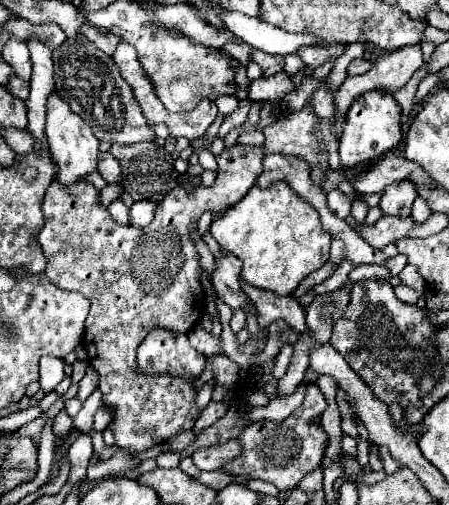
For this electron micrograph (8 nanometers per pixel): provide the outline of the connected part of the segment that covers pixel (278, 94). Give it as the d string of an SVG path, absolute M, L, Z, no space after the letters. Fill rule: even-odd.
M281 72L281 74L275 74L273 78L253 80L249 86L249 100L279 102L279 100L283 100L285 94L289 94L293 90L295 90L295 84L291 82L291 78L285 72Z

